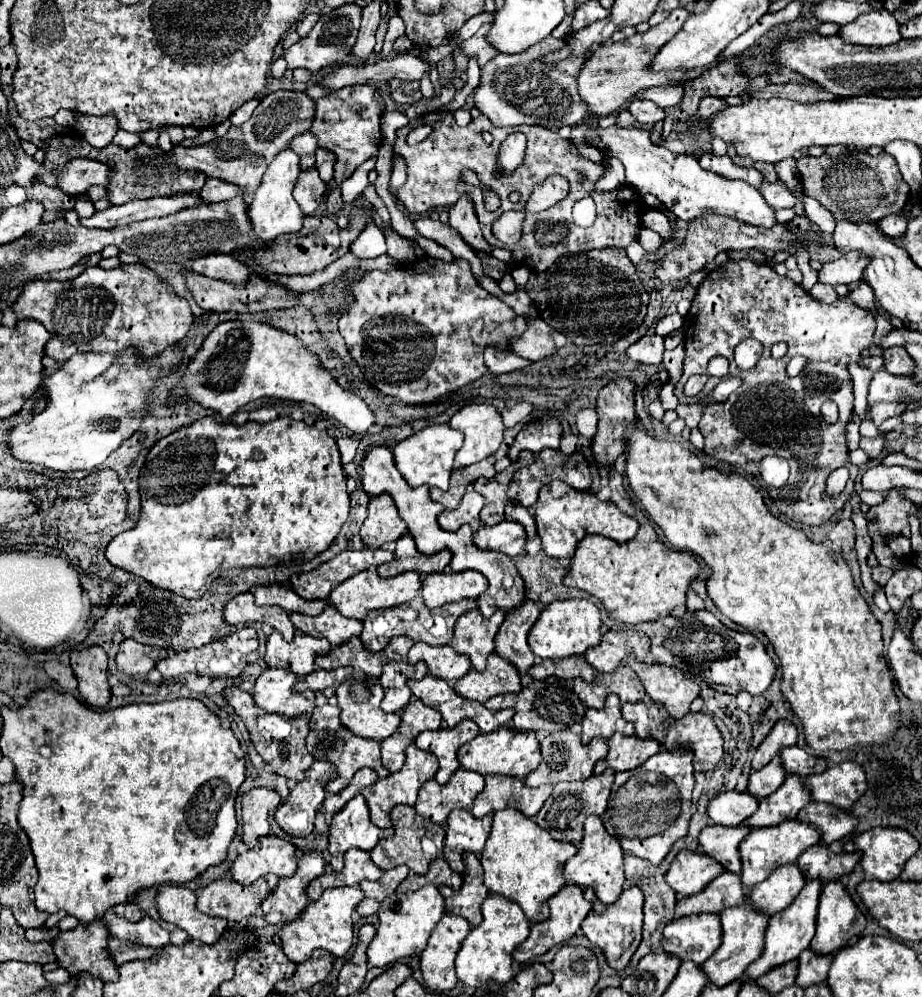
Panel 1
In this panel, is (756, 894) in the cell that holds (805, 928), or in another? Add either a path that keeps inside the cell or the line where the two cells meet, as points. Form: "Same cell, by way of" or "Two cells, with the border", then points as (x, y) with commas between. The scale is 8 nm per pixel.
Two cells, with the border (769, 916), (787, 909), (787, 906), (791, 905), (791, 902), (795, 900), (803, 886), (805, 886), (806, 880)

